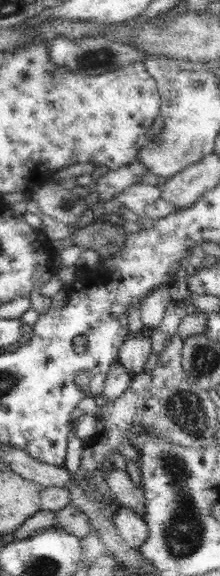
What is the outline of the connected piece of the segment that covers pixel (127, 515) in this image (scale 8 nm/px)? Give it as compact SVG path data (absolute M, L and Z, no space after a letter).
M117 506L114 523L118 533L120 533L120 537L128 546L135 549L138 549L149 535L146 520L132 508Z

